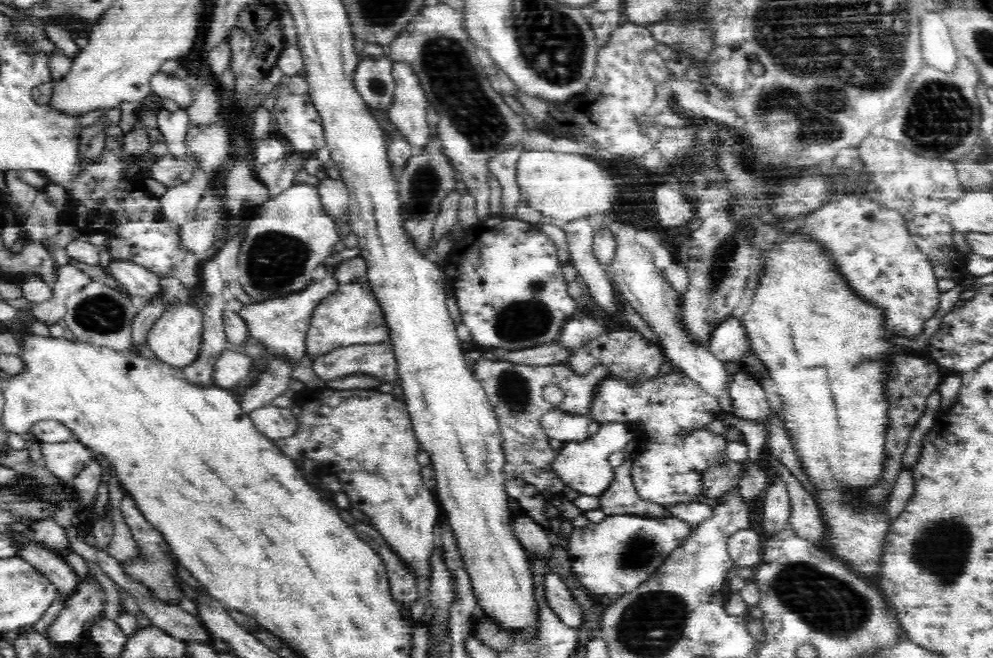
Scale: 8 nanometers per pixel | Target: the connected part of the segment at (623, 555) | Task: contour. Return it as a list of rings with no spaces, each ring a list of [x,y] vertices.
[[[667,511],[663,519],[648,515],[607,515],[600,524],[589,522],[586,528],[572,530],[567,550],[571,570],[590,594],[622,596],[648,580],[694,528]]]

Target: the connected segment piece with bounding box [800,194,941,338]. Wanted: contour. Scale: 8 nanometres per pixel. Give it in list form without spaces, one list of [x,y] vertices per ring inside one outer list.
[[[845,194],[810,214],[800,229],[826,245],[828,253],[858,295],[881,305],[883,327],[888,332],[914,338],[924,332],[926,320],[940,308],[941,292],[936,285],[932,264],[914,242],[900,212],[869,198]]]

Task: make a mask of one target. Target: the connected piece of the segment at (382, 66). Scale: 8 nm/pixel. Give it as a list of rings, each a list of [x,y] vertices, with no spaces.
[[[388,55],[384,58],[362,58],[355,66],[351,84],[372,110],[387,111],[394,100],[393,64]]]

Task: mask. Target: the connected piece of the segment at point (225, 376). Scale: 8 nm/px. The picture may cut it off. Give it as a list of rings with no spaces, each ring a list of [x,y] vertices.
[[[224,349],[217,360],[212,380],[222,388],[230,388],[240,384],[248,376],[250,368],[252,368],[251,355]]]

